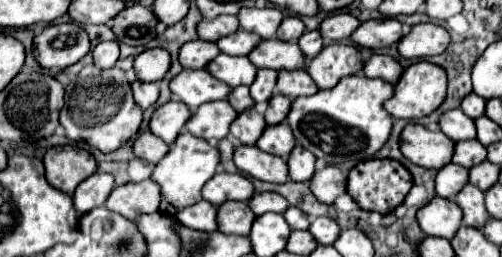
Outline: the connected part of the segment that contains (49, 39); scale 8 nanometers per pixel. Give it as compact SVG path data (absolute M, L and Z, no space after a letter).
M78 23L48 25L34 37L34 57L44 69L66 69L90 51L90 37Z

